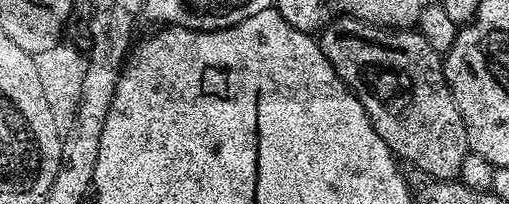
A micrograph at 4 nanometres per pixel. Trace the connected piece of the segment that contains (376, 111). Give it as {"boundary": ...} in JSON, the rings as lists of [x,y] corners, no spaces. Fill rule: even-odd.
{"boundary":[[[352,18],[333,22],[319,33],[318,43],[330,66],[334,66],[337,77],[348,83],[347,91],[352,91],[351,95],[362,102],[371,120],[371,131],[382,138],[403,163],[424,170],[439,180],[459,177],[464,160],[469,155],[468,139],[453,96],[444,96],[444,88],[448,84],[424,84],[424,88],[428,88],[424,96],[412,96],[412,92],[408,92],[408,84],[400,88],[404,96],[372,96],[372,92],[368,92],[368,72],[372,72],[372,64],[376,64],[376,72],[380,72],[380,64],[392,64],[392,68],[396,68],[396,64],[400,64],[400,68],[412,68],[412,60],[404,60],[404,56],[416,56],[416,64],[424,64],[420,56],[428,56],[428,80],[440,80],[440,75],[444,73],[441,53],[433,48],[392,48],[392,44],[388,44],[388,48],[364,48],[357,28],[357,21]]]}

